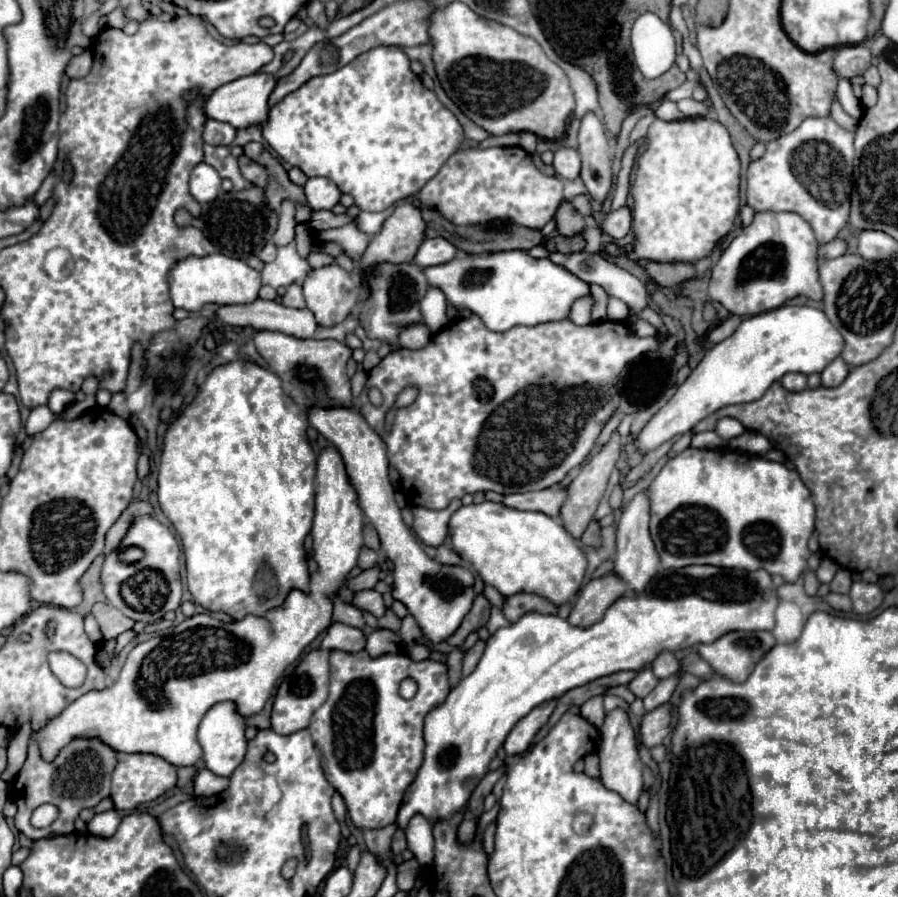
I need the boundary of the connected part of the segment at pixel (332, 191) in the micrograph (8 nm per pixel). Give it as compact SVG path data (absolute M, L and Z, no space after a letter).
M309 178L305 184L305 196L313 210L331 210L339 202L341 190L329 178Z

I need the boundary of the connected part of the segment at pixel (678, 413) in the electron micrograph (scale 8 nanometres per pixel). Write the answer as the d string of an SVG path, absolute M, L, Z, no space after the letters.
M779 306L775 310L745 318L741 322L741 326L735 330L733 336L729 336L721 344L707 350L707 354L703 356L699 366L685 380L685 384L681 384L677 388L677 392L673 394L673 398L649 420L649 424L643 428L643 432L635 440L635 446L643 454L647 454L649 450L657 448L659 444L671 440L675 434L689 432L699 420L707 418L709 414L713 414L715 410L719 410L723 406L753 402L753 400L761 398L763 392L775 380L781 380L787 372L801 372L801 374L807 374L807 376L815 374L815 372L821 372L821 370L825 370L825 366L829 362L833 362L833 358L837 358L841 354L843 344L845 344L845 340L841 338L839 330L825 318L823 310L819 310L819 308L811 308L811 306Z

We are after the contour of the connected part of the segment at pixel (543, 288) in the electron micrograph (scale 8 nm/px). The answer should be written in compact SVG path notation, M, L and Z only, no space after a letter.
M523 250L495 252L489 256L463 256L441 266L423 268L431 286L439 286L455 308L469 308L489 330L505 332L513 326L535 326L541 322L569 318L571 304L591 294L589 284L569 274L549 258L531 258Z

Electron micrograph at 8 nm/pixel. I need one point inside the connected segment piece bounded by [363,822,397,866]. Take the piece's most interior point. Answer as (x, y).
(378, 841)

